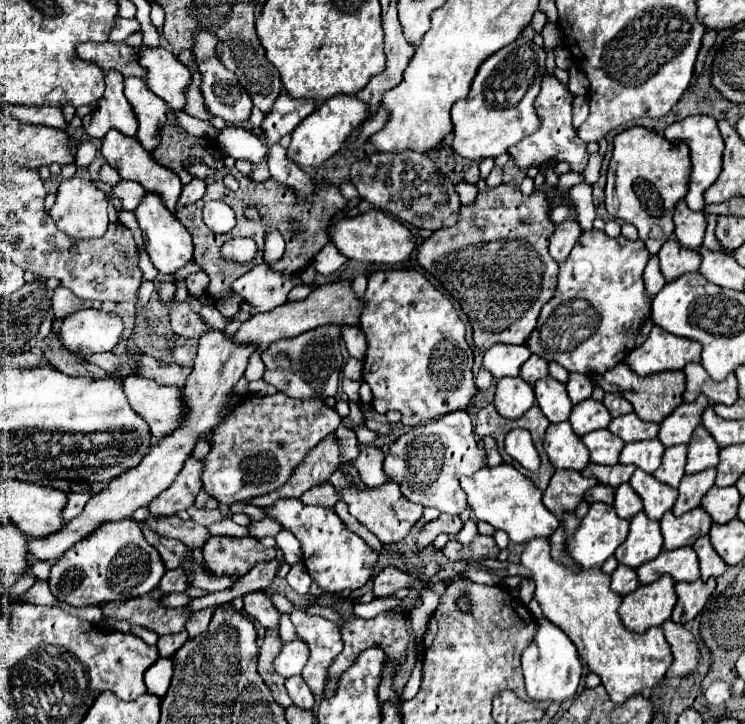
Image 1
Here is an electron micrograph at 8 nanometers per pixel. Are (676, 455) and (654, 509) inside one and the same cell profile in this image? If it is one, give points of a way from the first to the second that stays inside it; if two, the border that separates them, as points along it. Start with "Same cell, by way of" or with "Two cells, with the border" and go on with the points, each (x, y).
Two cells, with the border (653, 474), (653, 476), (655, 476), (655, 478), (657, 478), (659, 482), (662, 482), (663, 484), (668, 484), (670, 487), (678, 488)

